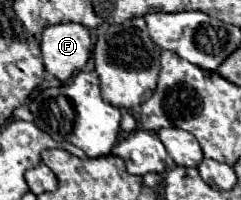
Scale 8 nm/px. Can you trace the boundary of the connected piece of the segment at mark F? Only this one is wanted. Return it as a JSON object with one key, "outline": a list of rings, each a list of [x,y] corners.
{"outline":[[[78,23],[50,25],[42,33],[42,59],[50,75],[66,83],[90,57],[90,33]]]}

